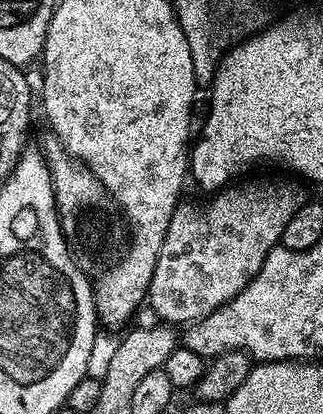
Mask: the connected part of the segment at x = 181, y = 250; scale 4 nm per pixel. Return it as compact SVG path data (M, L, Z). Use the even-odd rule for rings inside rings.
M224 188L214 195L212 202L204 206L185 206L179 204L175 207L175 215L167 229L165 240L159 249L157 264L153 268L153 280L147 289L146 301L156 314L156 319L167 324L194 324L209 316L217 308L231 302L265 262L265 256L270 250L280 245L279 237L285 232L285 224L293 216L295 209L301 204L287 190L251 190L242 194L239 190Z

